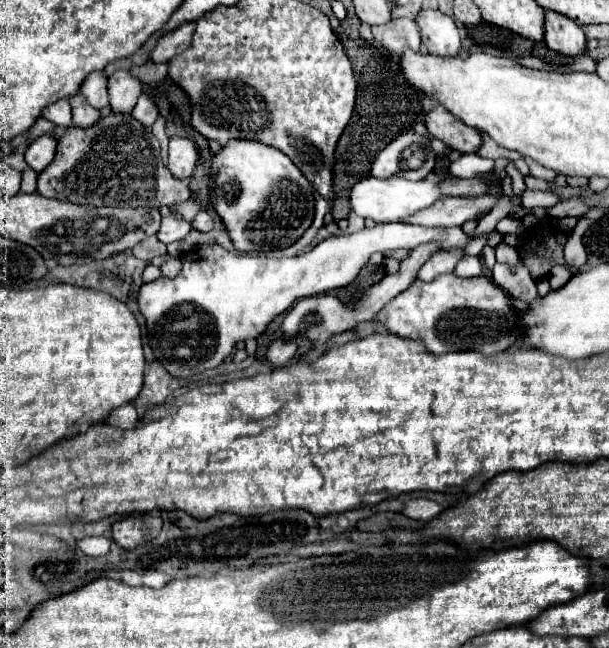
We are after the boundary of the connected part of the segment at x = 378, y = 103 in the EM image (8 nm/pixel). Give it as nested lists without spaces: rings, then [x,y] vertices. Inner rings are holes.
[[[343,38],[343,48],[353,64],[357,76],[357,104],[351,116],[349,132],[343,132],[335,152],[335,168],[333,168],[333,188],[335,188],[335,202],[333,202],[333,218],[335,222],[347,218],[351,212],[349,206],[349,190],[357,184],[357,180],[365,180],[371,172],[371,162],[375,154],[383,150],[393,138],[403,132],[413,130],[413,124],[419,120],[423,112],[421,92],[415,90],[401,72],[399,62],[391,60],[381,48],[365,42],[363,38]],[[355,128],[355,130],[351,130]]]

